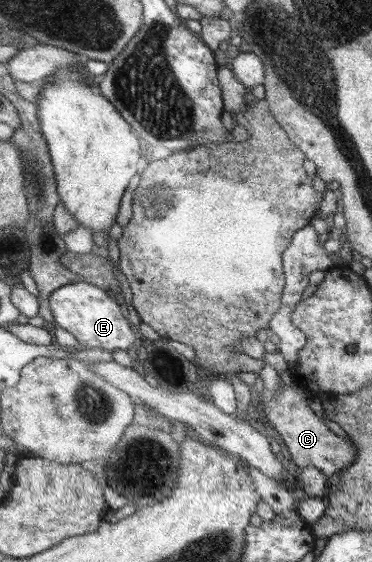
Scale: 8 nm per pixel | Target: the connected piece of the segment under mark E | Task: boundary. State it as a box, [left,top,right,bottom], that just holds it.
[49,280,136,353]

